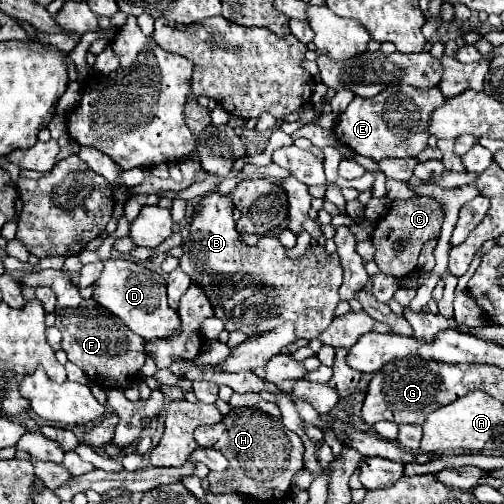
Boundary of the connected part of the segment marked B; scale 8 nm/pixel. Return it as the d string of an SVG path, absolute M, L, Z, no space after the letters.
M210 193L196 207L196 217L190 225L188 237L184 239L184 255L180 257L180 269L192 279L194 285L202 287L212 303L214 315L224 321L226 331L242 331L246 337L256 337L260 333L276 329L282 321L292 321L296 325L298 339L318 337L334 319L334 309L340 301L338 289L342 285L342 265L338 253L328 253L322 245L310 245L304 255L290 259L286 247L276 235L264 235L256 245L246 245L234 229L232 201L226 195Z

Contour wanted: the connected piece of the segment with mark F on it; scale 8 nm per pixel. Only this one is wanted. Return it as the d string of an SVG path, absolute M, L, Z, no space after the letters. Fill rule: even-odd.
M46 269L42 273L26 275L22 285L50 285L56 293L56 327L62 333L62 349L66 351L68 359L84 369L88 379L100 387L120 387L126 389L138 375L140 367L146 361L144 355L144 341L126 329L126 325L114 317L108 309L92 301L82 303L79 289L74 285L64 271ZM78 309L78 311L66 311Z

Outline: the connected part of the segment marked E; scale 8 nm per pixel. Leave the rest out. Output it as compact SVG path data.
M392 85L370 99L354 97L346 111L338 115L334 133L340 143L374 161L386 157L418 157L418 153L428 145L430 115L444 103L446 97L438 87L414 89L410 85Z

